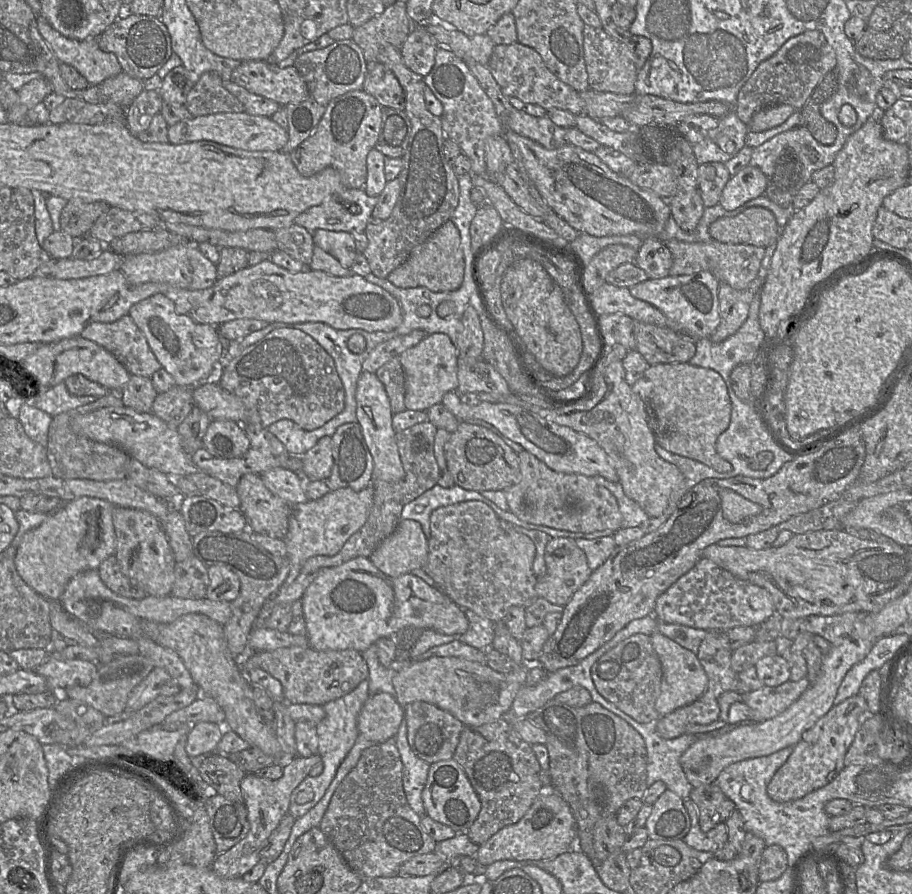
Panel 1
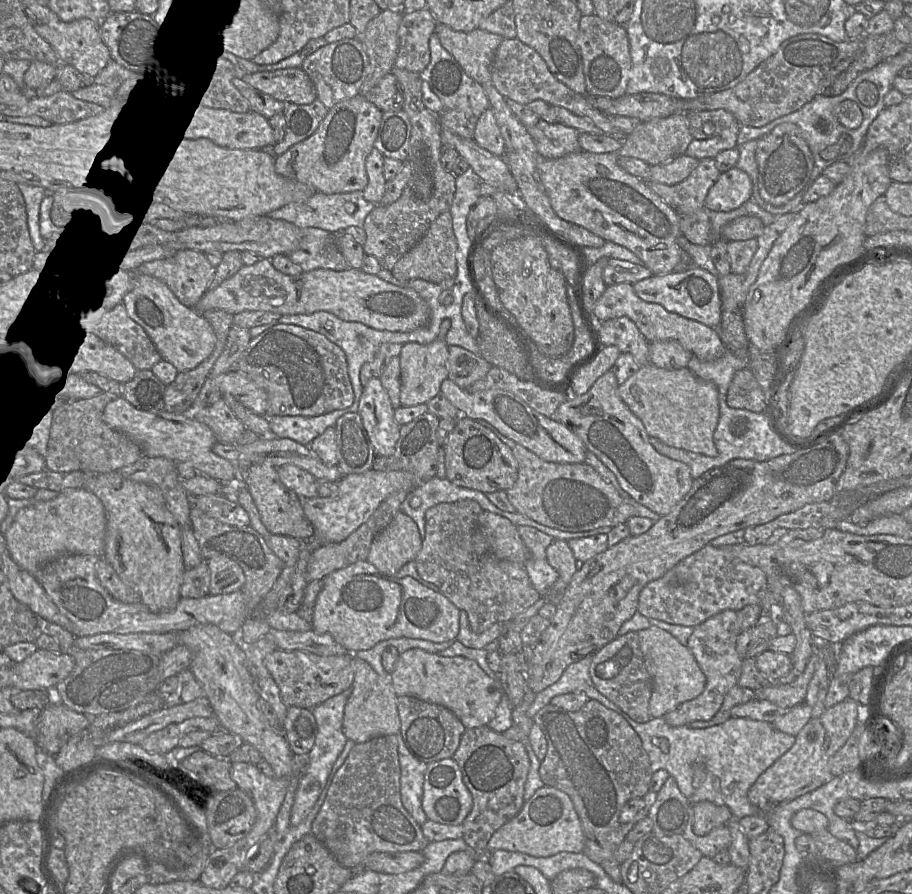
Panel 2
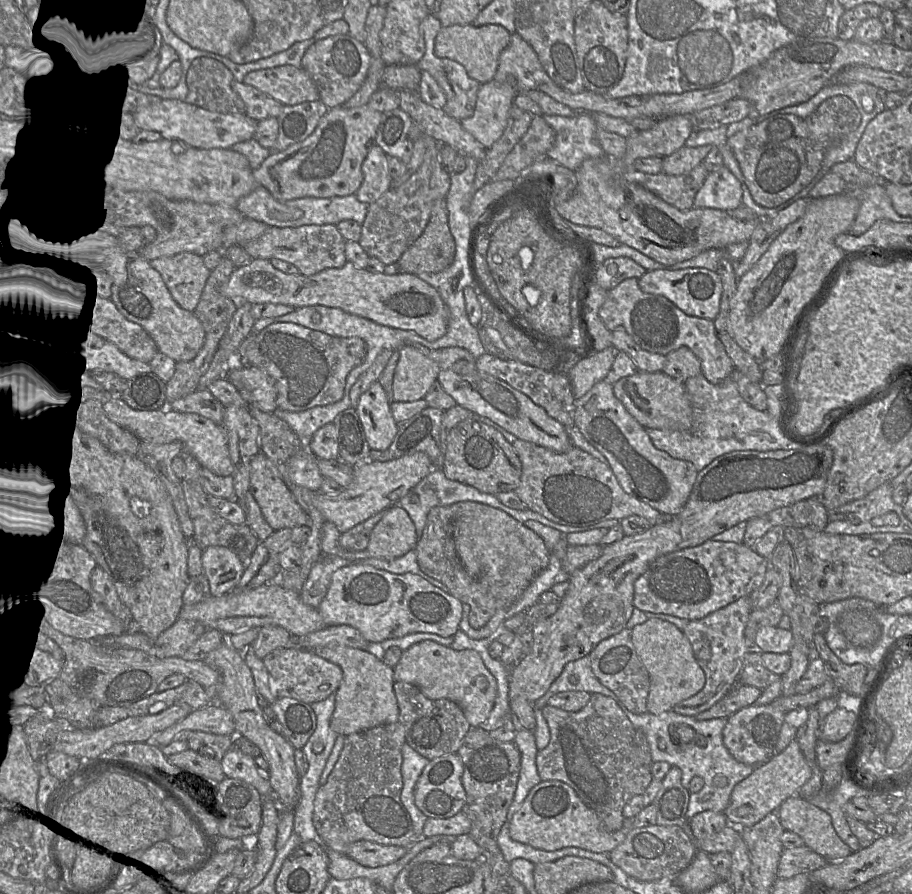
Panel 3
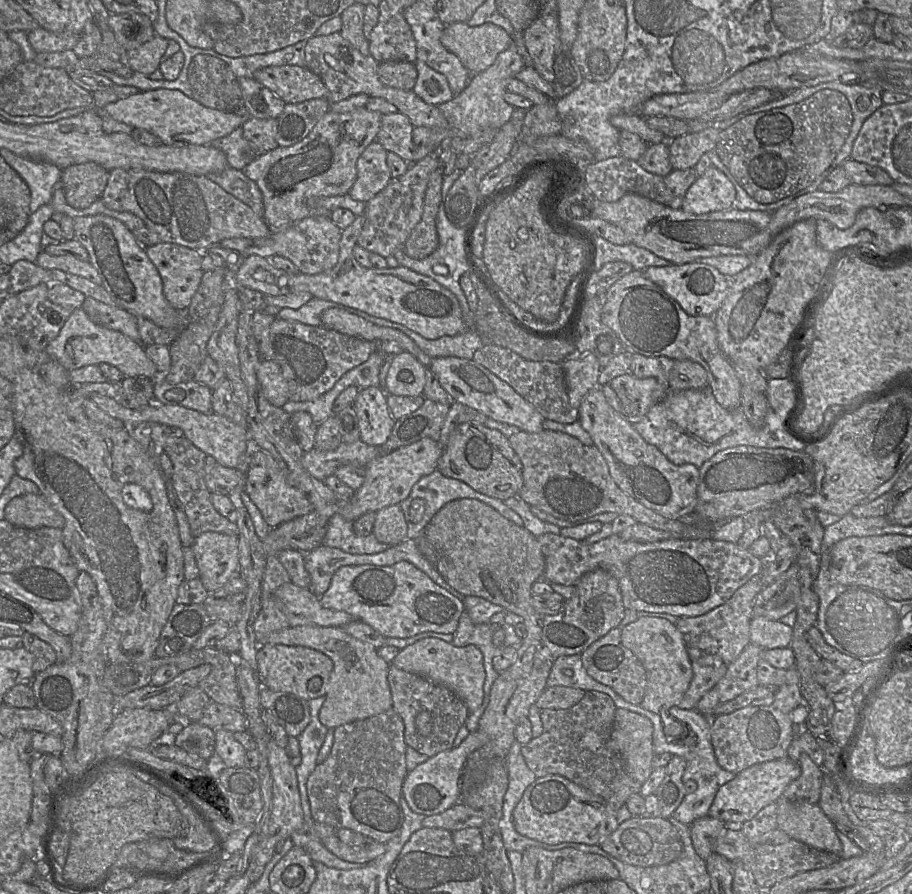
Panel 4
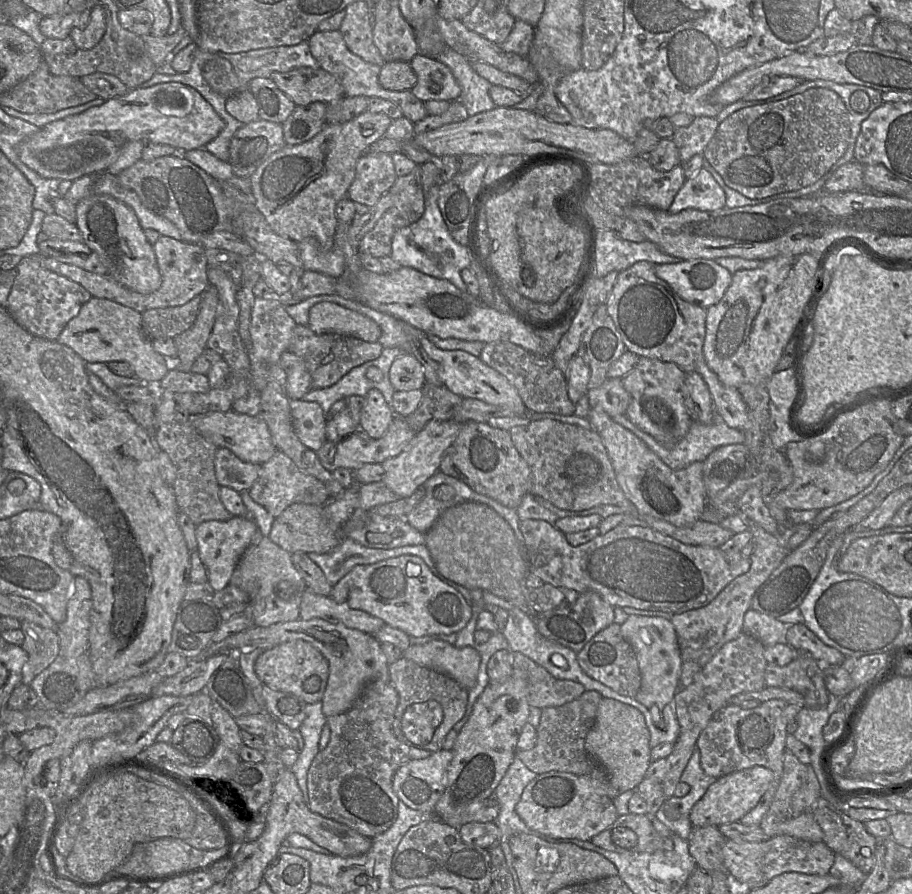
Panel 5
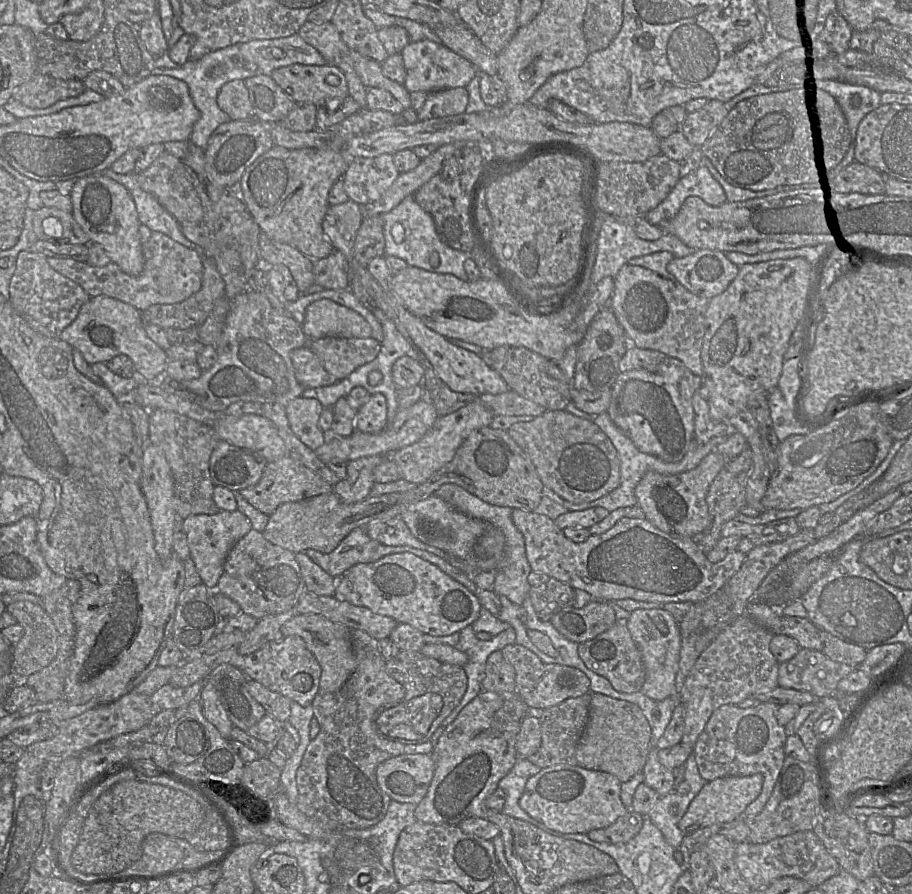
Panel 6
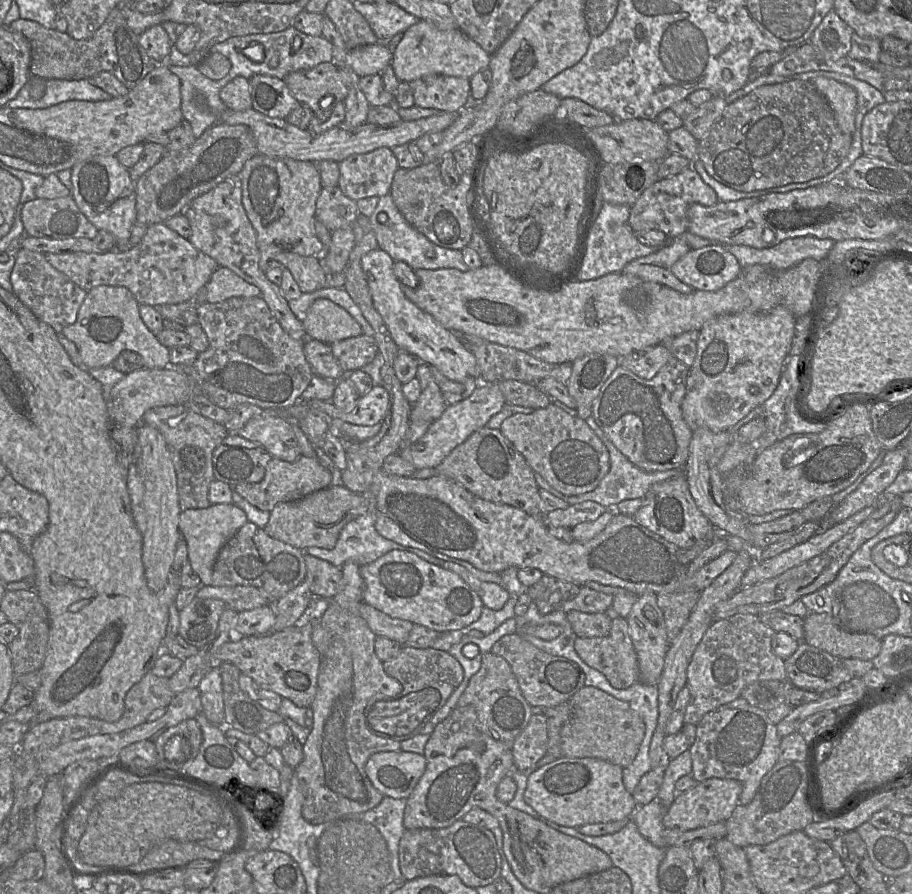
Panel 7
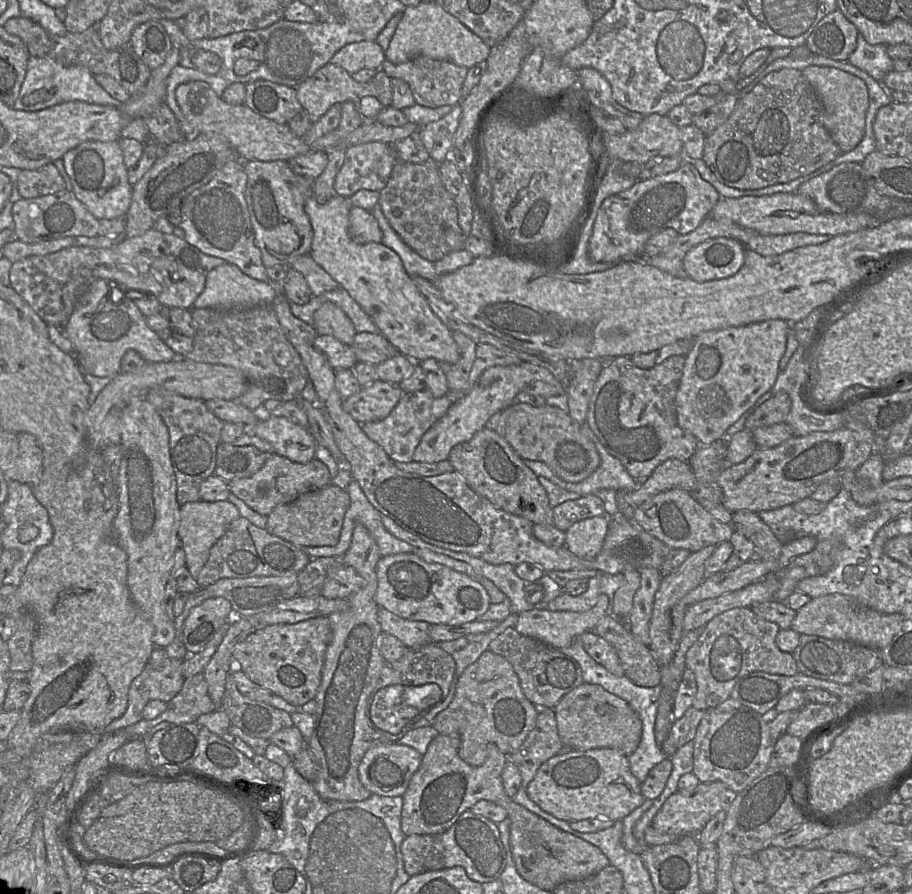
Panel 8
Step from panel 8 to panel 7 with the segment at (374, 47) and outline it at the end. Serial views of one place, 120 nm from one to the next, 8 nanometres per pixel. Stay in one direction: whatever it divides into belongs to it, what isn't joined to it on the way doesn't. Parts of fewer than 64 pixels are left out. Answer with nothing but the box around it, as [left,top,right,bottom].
[347,43,392,78]

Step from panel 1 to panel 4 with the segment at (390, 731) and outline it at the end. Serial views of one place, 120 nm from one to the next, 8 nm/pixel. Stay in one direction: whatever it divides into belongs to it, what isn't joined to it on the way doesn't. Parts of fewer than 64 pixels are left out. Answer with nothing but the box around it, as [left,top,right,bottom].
[266,625,393,729]

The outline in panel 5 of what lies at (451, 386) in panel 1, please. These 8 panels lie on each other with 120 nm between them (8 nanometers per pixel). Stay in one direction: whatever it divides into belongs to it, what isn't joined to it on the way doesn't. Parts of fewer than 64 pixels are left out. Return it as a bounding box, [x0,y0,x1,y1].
[389,353,425,391]

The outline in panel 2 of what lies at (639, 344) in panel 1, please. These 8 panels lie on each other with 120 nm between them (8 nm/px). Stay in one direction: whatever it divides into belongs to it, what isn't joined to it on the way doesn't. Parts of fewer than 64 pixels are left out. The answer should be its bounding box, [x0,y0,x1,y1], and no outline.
[648,340,692,369]

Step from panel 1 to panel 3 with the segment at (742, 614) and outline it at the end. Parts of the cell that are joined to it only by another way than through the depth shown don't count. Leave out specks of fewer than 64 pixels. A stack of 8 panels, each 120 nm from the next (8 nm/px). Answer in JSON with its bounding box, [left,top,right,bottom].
[633,539,769,620]

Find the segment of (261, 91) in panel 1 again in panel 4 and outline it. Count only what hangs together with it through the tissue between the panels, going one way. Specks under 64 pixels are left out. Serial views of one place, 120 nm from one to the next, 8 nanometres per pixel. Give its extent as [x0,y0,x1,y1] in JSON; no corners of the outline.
[253,65,328,104]

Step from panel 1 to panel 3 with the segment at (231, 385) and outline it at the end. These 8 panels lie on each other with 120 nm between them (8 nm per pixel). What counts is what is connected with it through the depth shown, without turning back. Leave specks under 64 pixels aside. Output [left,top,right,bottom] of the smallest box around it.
[245,322,367,412]

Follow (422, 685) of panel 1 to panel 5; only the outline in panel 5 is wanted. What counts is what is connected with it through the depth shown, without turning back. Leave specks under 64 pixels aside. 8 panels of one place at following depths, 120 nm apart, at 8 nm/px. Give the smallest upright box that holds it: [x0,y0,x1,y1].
[402,640,481,690]

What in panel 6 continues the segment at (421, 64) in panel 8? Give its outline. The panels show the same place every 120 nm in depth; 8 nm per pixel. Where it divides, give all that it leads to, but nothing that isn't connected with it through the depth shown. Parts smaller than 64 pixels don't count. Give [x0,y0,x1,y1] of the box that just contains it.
[416,87,468,120]

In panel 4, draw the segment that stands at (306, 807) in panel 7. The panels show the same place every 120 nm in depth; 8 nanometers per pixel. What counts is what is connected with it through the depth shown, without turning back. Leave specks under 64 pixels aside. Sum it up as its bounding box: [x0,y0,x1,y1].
[307,709,406,843]

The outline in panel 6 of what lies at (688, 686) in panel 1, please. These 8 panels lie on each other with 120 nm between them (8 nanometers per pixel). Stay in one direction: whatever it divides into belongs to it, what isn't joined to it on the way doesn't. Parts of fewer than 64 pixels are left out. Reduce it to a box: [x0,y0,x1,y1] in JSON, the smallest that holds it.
[627,608,681,702]

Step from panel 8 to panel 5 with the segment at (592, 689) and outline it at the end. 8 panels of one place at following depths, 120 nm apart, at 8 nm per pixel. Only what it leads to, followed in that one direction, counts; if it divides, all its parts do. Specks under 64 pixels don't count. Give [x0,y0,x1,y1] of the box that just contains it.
[585,698,652,793]

